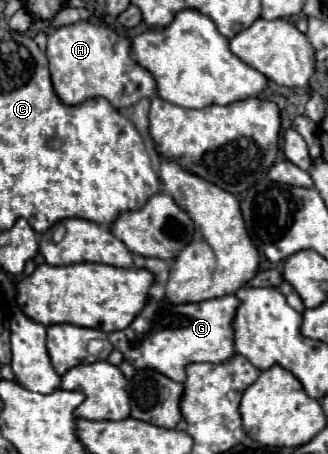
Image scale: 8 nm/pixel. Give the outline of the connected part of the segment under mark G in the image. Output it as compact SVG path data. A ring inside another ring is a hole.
M235 295L181 305L175 305L167 299L149 297L141 313L127 329L113 331L107 337L135 369L153 369L173 381L183 383L185 367L189 363L223 363L235 355L231 321L237 305L239 299Z

